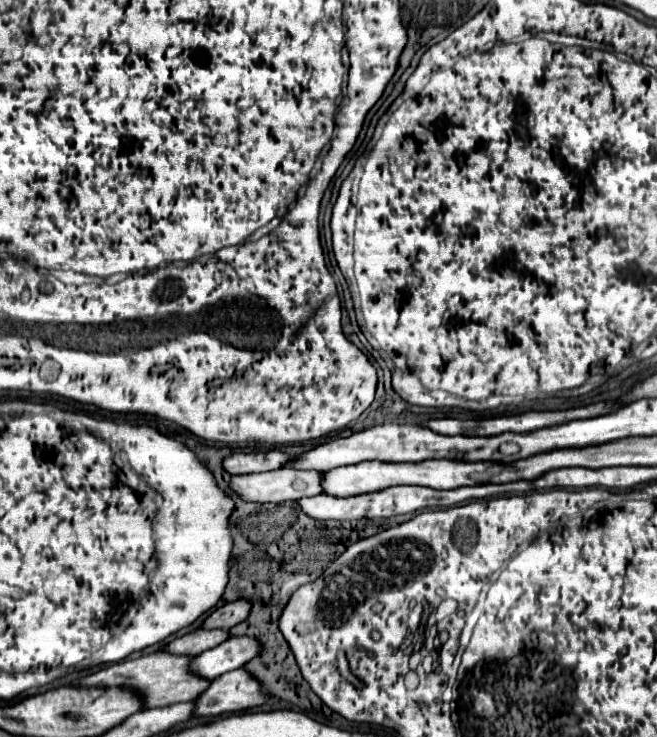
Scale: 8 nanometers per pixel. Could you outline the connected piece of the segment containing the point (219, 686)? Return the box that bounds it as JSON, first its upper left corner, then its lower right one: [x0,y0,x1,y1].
[191,669,269,717]

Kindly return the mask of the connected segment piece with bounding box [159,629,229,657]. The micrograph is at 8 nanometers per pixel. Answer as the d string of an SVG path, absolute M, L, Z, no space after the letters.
M197 629L193 633L187 633L179 639L173 639L171 643L163 645L159 651L163 653L171 653L171 655L185 655L185 657L195 657L207 649L217 647L219 643L223 643L227 639L227 631L215 629L215 631L205 631L205 629Z

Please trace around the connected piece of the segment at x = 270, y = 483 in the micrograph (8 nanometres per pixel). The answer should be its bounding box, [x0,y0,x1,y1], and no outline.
[231,471,321,503]

